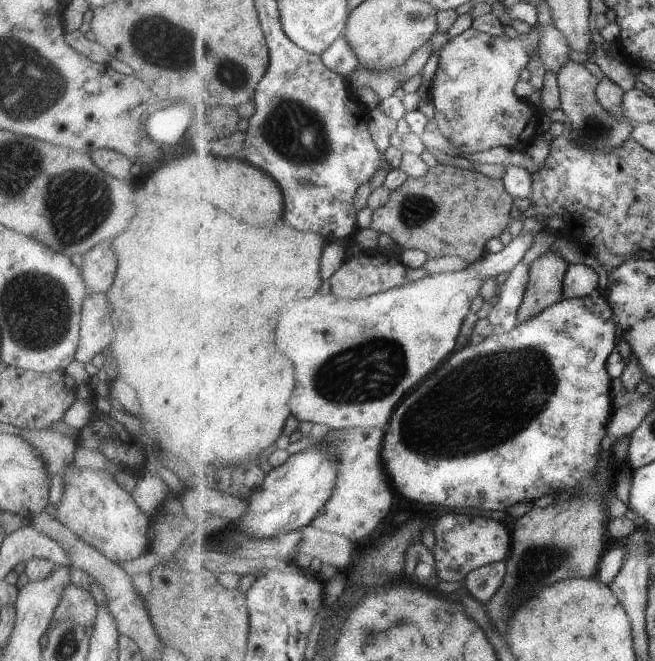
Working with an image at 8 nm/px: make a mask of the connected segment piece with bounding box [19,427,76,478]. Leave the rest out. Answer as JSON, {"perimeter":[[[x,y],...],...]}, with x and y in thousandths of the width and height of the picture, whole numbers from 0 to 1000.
{"perimeter":[[[55,646],[31,651],[29,660],[56,684],[66,699],[66,711],[73,722],[96,714],[101,703],[111,699],[116,670],[104,660],[78,649],[64,651]]]}

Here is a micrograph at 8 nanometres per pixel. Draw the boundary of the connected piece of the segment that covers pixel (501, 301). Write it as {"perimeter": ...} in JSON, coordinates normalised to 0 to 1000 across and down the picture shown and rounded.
{"perimeter":[[[792,396],[779,411],[777,422],[759,442],[751,455],[751,466],[744,478],[756,504],[777,502],[792,487],[794,464],[808,428],[809,399],[802,402]]]}

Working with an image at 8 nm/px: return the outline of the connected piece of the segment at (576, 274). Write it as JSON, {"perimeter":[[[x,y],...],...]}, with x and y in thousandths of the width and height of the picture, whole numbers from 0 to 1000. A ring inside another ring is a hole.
{"perimeter":[[[890,399],[872,401],[861,419],[860,452],[895,451],[915,443],[915,418],[905,405]]]}

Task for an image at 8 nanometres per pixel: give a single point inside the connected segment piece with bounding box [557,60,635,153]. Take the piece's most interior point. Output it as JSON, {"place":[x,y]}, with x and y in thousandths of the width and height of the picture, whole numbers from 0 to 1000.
{"place":[901,191]}

